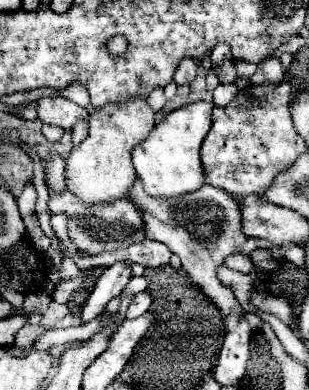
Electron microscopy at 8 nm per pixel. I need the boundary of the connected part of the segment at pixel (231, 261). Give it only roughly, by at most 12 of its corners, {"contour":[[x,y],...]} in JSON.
{"contour":[[232,254],[228,268],[238,272],[252,272],[254,262],[250,256]]}

